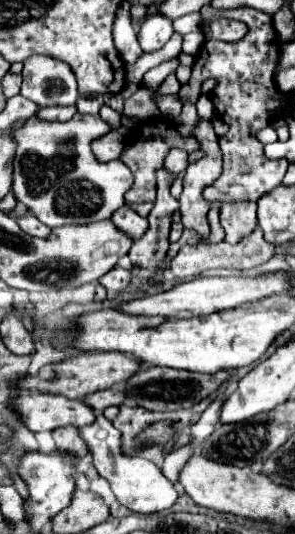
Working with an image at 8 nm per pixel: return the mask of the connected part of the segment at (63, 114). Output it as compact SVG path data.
M71 105L71 107L47 107L47 109L41 109L41 111L37 113L37 117L41 117L41 119L67 121L67 119L71 119L75 113L77 113L77 107L75 107L75 105Z

